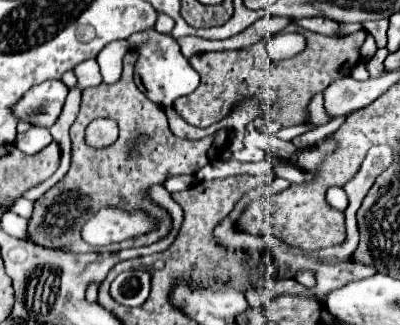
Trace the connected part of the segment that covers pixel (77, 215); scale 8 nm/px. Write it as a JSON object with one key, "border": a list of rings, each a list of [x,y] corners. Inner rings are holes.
{"border":[[[135,51],[125,53],[123,77],[117,85],[97,85],[83,91],[81,111],[71,125],[71,167],[57,185],[35,201],[35,209],[29,219],[27,237],[35,245],[53,249],[65,247],[69,253],[87,253],[87,243],[81,239],[81,229],[99,209],[123,207],[127,211],[149,211],[145,203],[141,203],[141,195],[147,187],[163,183],[171,175],[193,175],[207,163],[219,159],[223,149],[227,149],[227,131],[223,135],[225,139],[217,143],[217,135],[201,141],[187,141],[171,133],[163,107],[149,101],[133,81],[137,57],[139,55]],[[99,117],[111,117],[117,121],[119,139],[109,147],[95,149],[83,141],[83,131],[93,119]]]}

